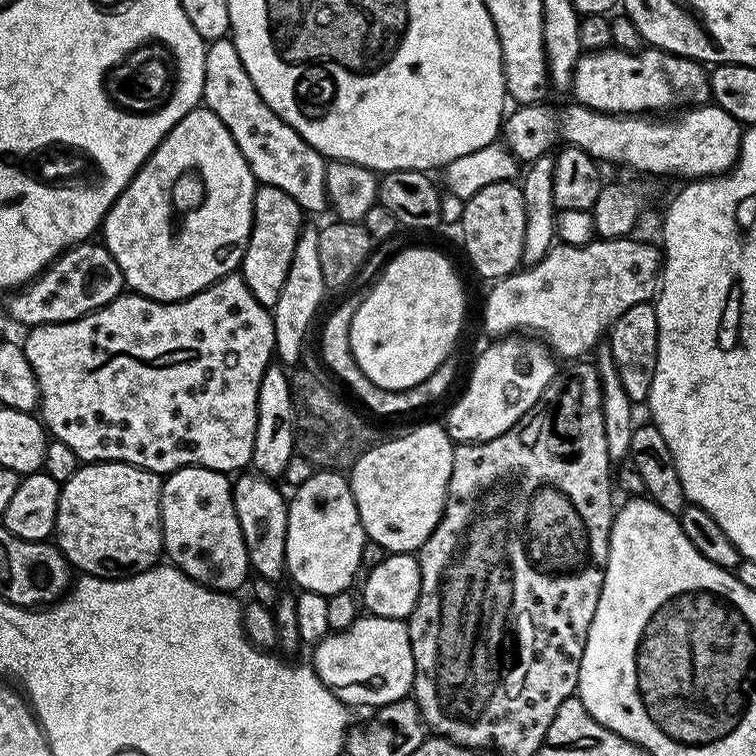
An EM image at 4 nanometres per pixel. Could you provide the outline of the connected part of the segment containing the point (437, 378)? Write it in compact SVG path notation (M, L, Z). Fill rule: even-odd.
M348 296L328 317L324 320L324 329L320 332L320 356L324 359L324 364L369 408L372 412L377 412L380 416L396 416L399 412L412 412L415 408L424 408L427 404L435 402L439 396L444 396L448 392L448 387L452 384L452 379L456 376L455 359L449 358L444 360L437 366L432 373L428 375L422 382L418 382L409 388L403 388L397 392L391 392L385 388L380 388L374 382L370 382L370 378L366 378L366 374L362 374L362 370L358 366L358 362L352 353L350 346L350 326L354 314L358 310L361 297Z

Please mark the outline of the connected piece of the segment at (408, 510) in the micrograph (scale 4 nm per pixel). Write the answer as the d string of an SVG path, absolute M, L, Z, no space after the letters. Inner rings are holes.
M443 423L420 424L413 432L408 432L397 440L388 440L385 444L373 443L367 452L356 459L350 469L350 483L365 537L371 543L373 540L378 547L385 548L383 551L388 554L412 554L420 549L426 538L430 538L434 526L438 526L446 502L453 447L454 441Z

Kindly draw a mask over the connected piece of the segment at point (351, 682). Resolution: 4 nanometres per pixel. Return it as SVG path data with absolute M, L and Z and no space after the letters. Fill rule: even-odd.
M361 615L348 629L325 636L311 652L310 666L316 671L316 677L331 688L345 706L365 704L379 710L413 691L412 683L416 677L414 654L408 625L403 620Z

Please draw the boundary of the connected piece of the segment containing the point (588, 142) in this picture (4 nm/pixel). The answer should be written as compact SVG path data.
M541 102L513 109L504 117L502 140L520 162L547 156L561 142L581 148L597 162L609 160L612 164L625 164L636 172L654 172L658 176L667 172L688 176L684 178L718 176L732 169L740 159L742 125L715 102L689 107L680 114L685 116L665 124L655 124L652 118L617 118L575 102L569 102L565 108L551 108L548 102Z

